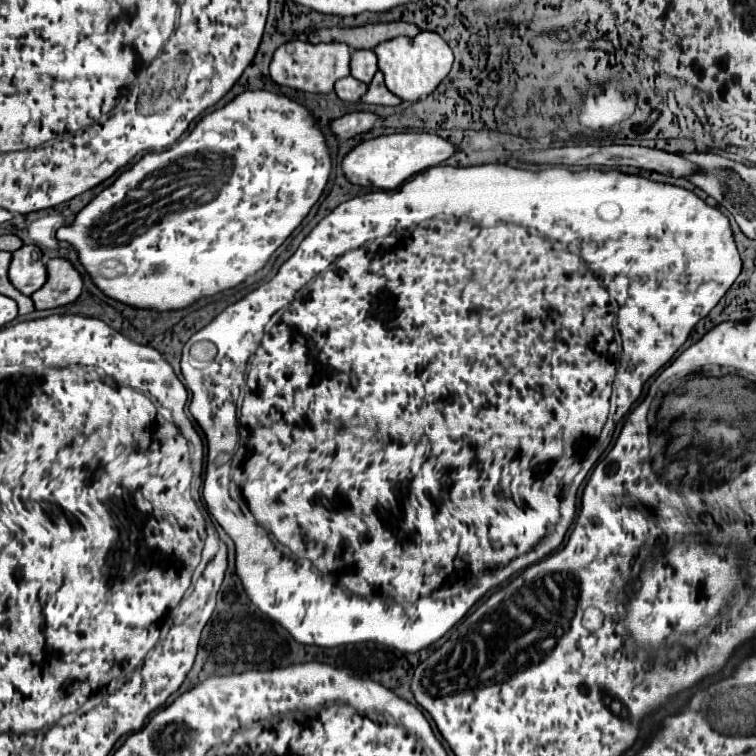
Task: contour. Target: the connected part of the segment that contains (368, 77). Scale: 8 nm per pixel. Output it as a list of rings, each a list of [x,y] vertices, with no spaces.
[[[353,50],[351,76],[369,84],[377,72],[377,56],[373,50]]]

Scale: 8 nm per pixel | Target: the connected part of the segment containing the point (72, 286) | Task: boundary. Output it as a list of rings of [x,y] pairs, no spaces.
[[[51,258],[47,262],[47,282],[43,288],[31,294],[35,308],[57,308],[71,304],[79,298],[83,290],[81,270],[67,258]]]

